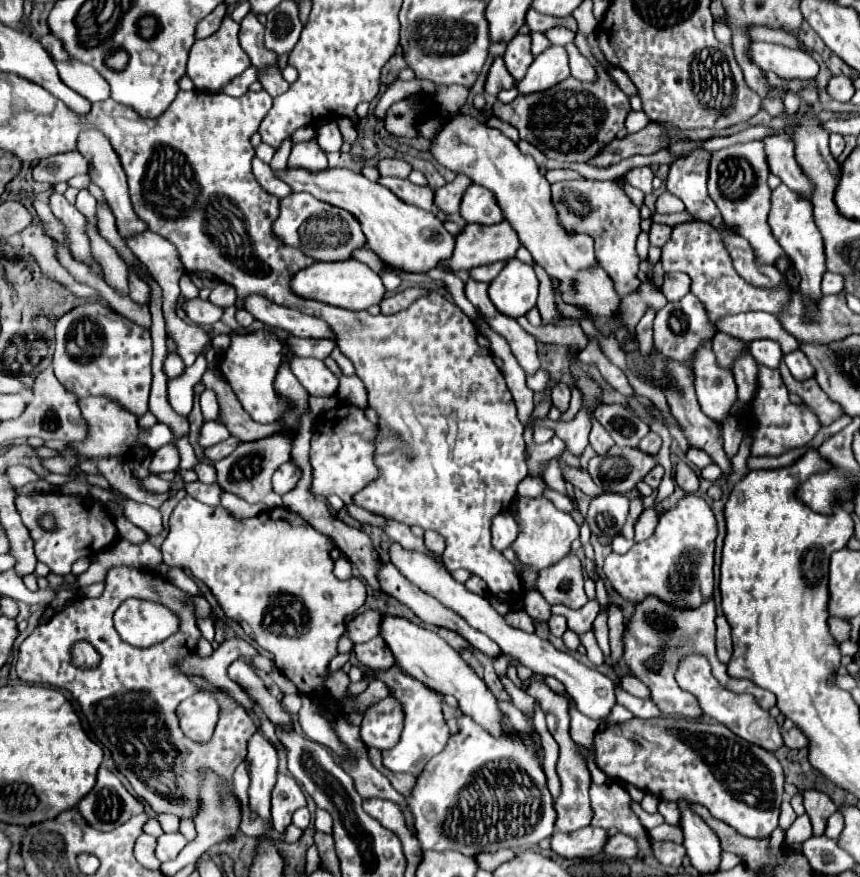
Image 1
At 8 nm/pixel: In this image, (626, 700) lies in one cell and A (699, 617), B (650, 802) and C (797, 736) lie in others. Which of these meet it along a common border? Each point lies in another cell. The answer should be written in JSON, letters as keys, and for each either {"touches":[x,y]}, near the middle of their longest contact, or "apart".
{"A":{"touches":[656,705]},"B":"apart","C":"apart"}

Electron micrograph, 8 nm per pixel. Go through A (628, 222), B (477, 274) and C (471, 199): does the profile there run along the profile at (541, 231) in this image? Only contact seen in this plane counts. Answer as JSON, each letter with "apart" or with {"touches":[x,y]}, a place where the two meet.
{"A":{"touches":[592,243]},"B":"apart","C":{"touches":[494,196]}}

